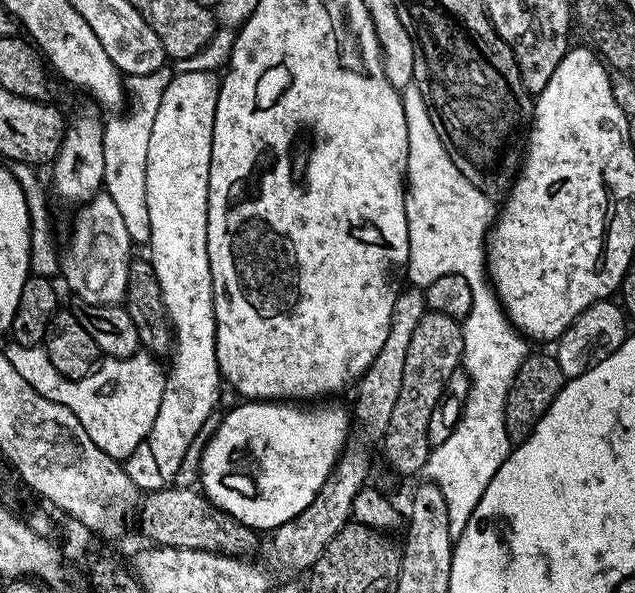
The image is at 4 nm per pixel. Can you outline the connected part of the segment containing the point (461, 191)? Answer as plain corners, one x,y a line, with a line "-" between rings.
409,86
403,89
402,99
408,131
408,174
404,194
408,227
407,283
423,290
430,282
434,282
434,278
442,278
442,274
462,274
462,278
466,278
466,283
470,285
470,290
474,294
470,314
462,322
464,330
462,368
468,373
472,388
468,392
468,401
464,404
460,420
454,426
450,438
446,438
446,442
435,445
429,451
428,461
423,471
423,475
440,488
446,500
450,534
455,538
462,534
462,530
466,530
466,522
470,522
470,514
474,514
474,506
478,506
486,486
490,486
490,478
498,474
502,462
509,454
510,445
504,425
504,407
506,398
510,394
510,386
514,382
514,374
518,366
522,366
524,359
530,355
530,344
520,335
517,328
513,328
496,296
496,289
486,279
486,241
494,223
493,201
485,192
474,187
470,178
466,178
462,170
458,170
458,166
454,166
442,138
438,138
438,130
434,130
434,118
430,118
430,110
426,106
426,98
422,98
422,90

